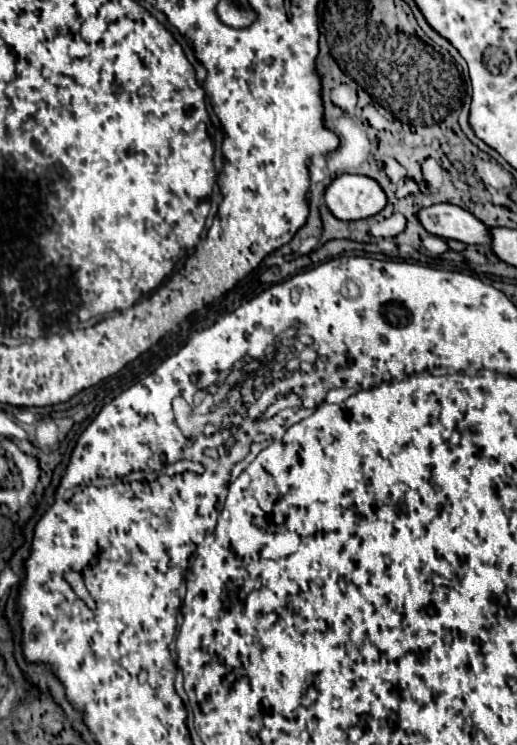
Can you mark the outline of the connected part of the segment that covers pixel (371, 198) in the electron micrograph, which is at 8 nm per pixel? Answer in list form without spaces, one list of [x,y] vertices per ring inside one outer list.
[[[340,175],[326,189],[326,205],[342,221],[366,219],[386,207],[386,193],[366,175]]]

